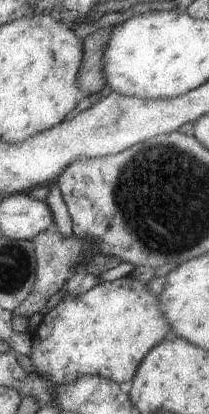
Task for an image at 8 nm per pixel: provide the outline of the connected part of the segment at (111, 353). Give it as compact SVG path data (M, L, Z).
M130 277L101 281L83 294L62 292L54 299L36 329L29 356L36 373L52 380L56 386L76 381L80 375L100 376L121 384L133 379L144 356L168 335L170 329L159 299L150 292L147 283Z

